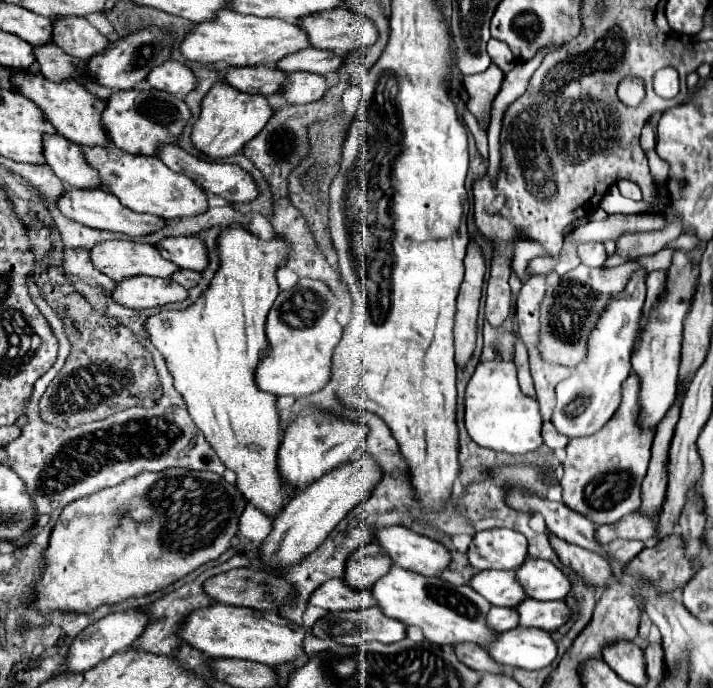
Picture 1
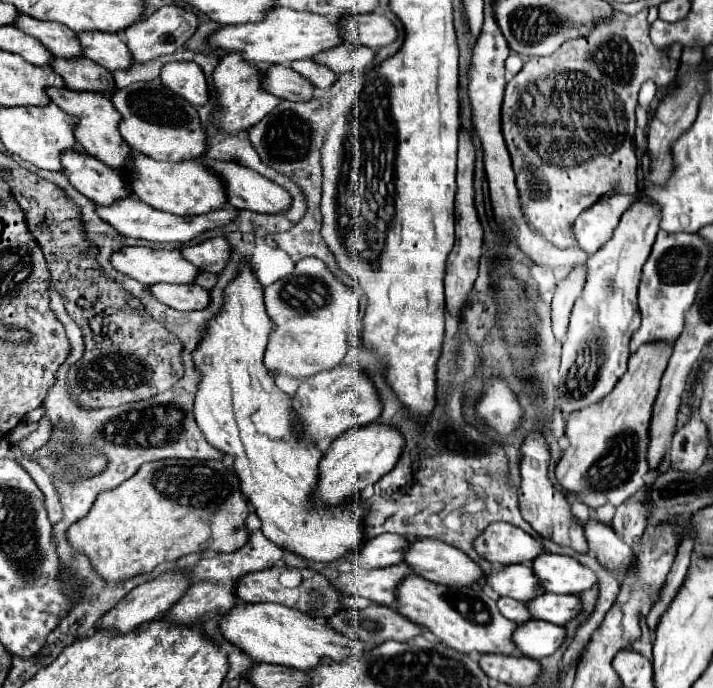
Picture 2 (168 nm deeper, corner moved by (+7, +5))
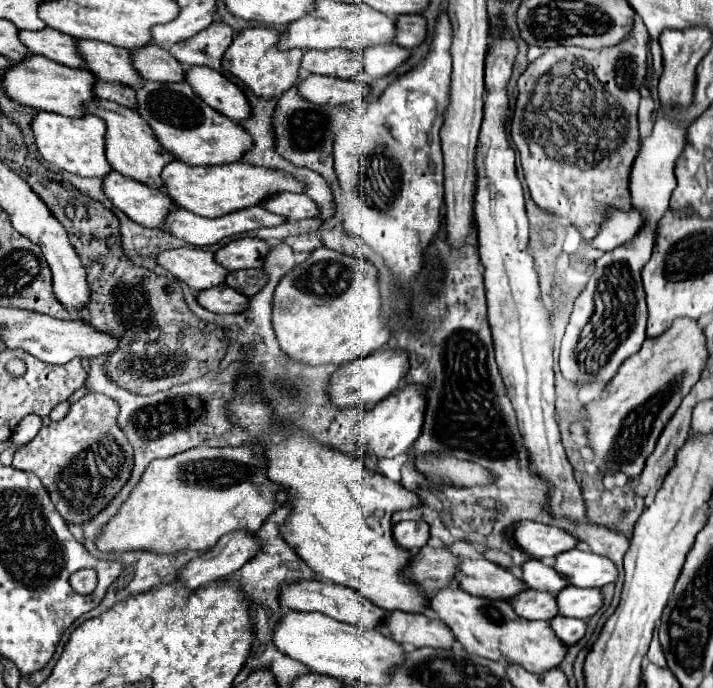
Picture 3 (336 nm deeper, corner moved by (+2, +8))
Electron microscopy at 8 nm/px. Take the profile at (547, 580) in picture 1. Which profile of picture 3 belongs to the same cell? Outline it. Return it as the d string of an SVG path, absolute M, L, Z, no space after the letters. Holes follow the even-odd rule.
M577 548L561 552L555 558L553 568L577 588L601 588L617 580L617 568L611 560Z

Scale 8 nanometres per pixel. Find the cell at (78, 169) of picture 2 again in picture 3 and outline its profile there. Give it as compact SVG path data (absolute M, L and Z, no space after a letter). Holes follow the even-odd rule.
M111 170L103 178L103 194L131 220L147 228L161 228L165 212L173 206L157 186L147 186Z

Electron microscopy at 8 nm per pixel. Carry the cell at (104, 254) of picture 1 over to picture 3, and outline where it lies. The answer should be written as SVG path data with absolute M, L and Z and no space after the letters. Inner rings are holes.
M175 248L157 254L157 264L185 282L193 290L213 288L225 280L227 270L213 260L213 252L203 248Z

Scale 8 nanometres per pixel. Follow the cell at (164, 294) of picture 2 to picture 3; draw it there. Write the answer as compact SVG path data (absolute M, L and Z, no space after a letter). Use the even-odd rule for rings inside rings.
M215 286L215 288L195 292L195 298L203 308L207 308L209 312L219 312L219 314L243 312L249 304L247 296L227 286Z

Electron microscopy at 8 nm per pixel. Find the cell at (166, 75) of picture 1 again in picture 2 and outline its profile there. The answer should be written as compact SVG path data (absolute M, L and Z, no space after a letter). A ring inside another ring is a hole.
M168 63L160 73L162 83L192 105L208 103L208 83L196 63Z

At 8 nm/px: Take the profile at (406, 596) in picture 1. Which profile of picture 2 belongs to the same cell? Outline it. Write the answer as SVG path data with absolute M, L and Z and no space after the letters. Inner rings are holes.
M410 575L406 577L400 585L398 585L398 601L402 603L400 613L408 619L412 619L418 625L428 627L436 637L442 639L442 643L446 643L448 647L462 651L462 653L500 653L500 655L516 655L516 645L512 643L512 631L516 631L516 623L504 619L496 607L496 601L488 599L488 595L484 595L482 591L464 587L464 589L456 589L456 587L446 587L446 585L438 585L432 583L424 577L418 575Z

